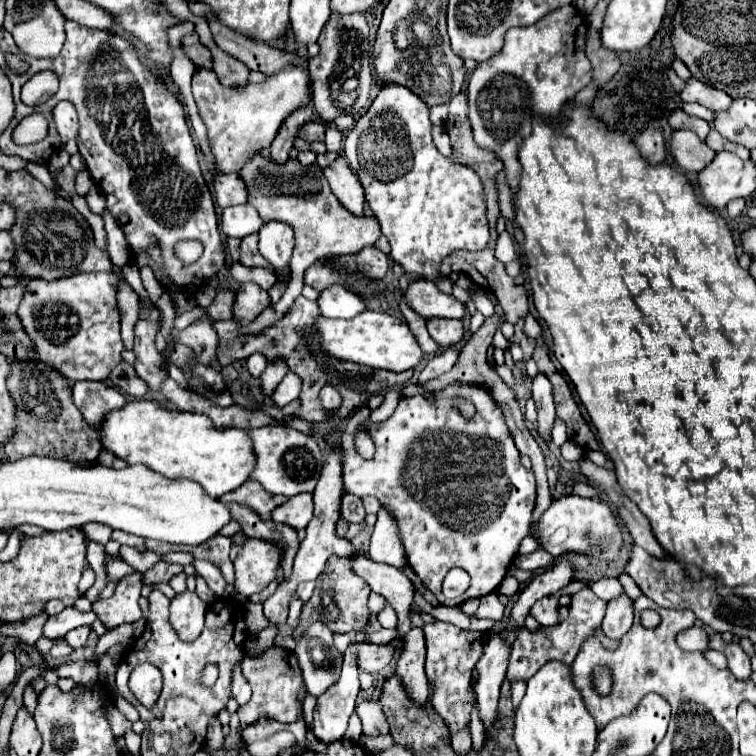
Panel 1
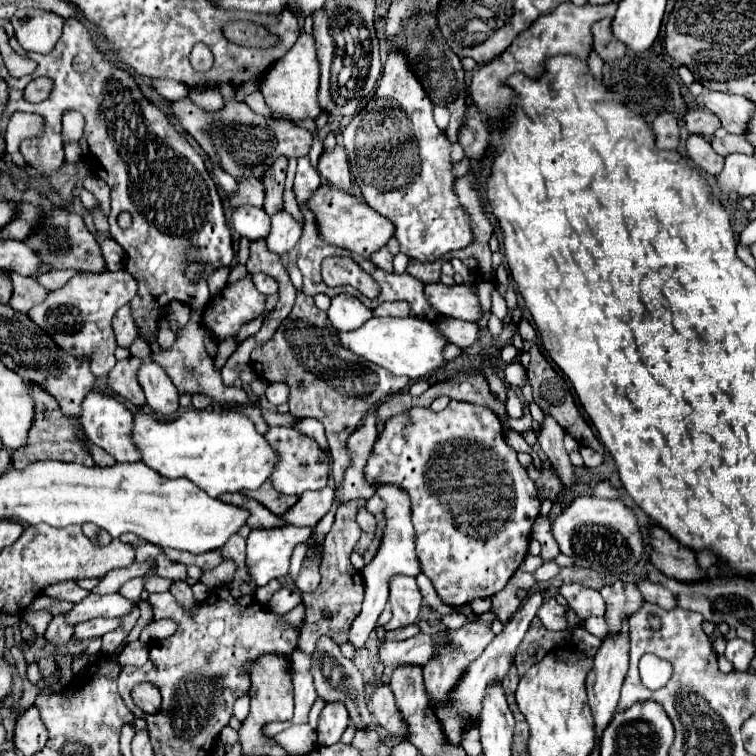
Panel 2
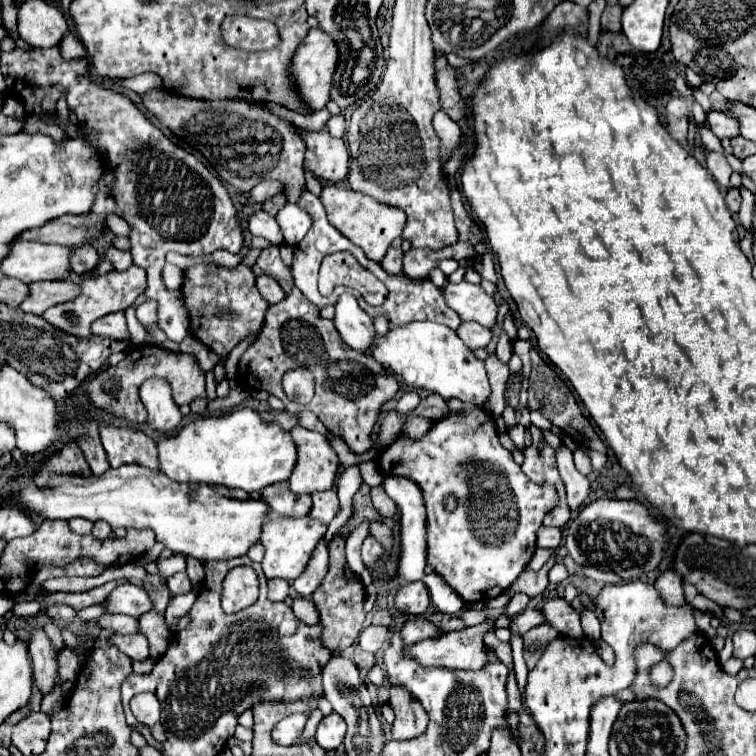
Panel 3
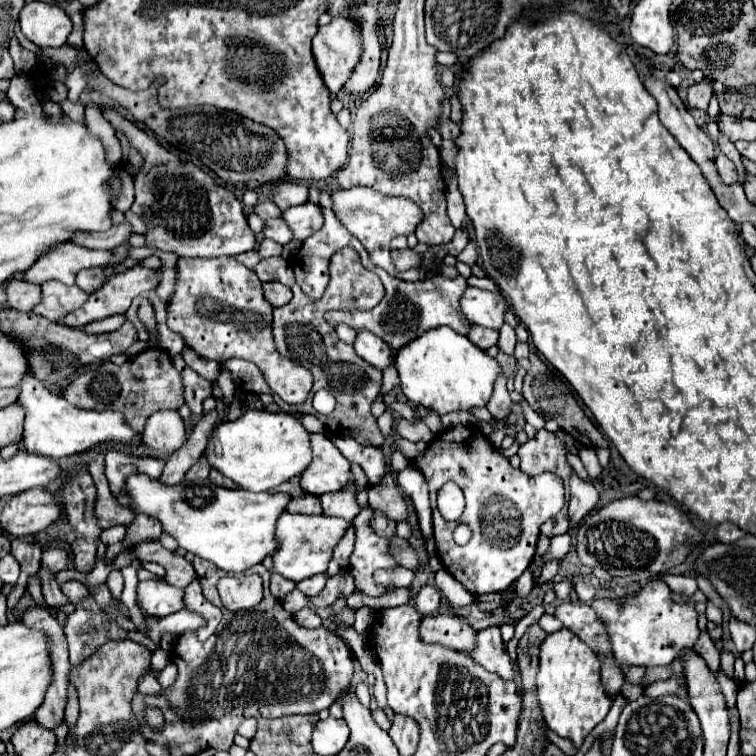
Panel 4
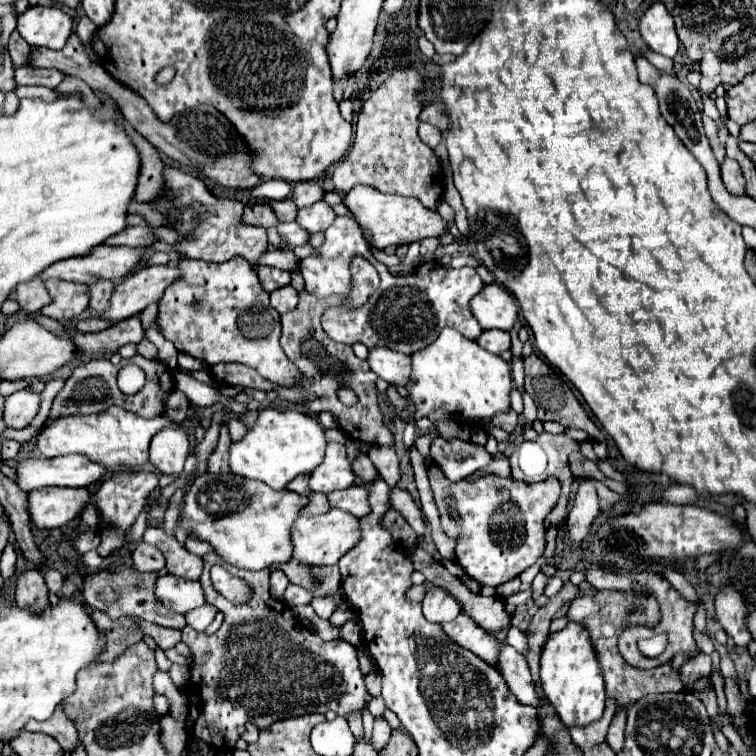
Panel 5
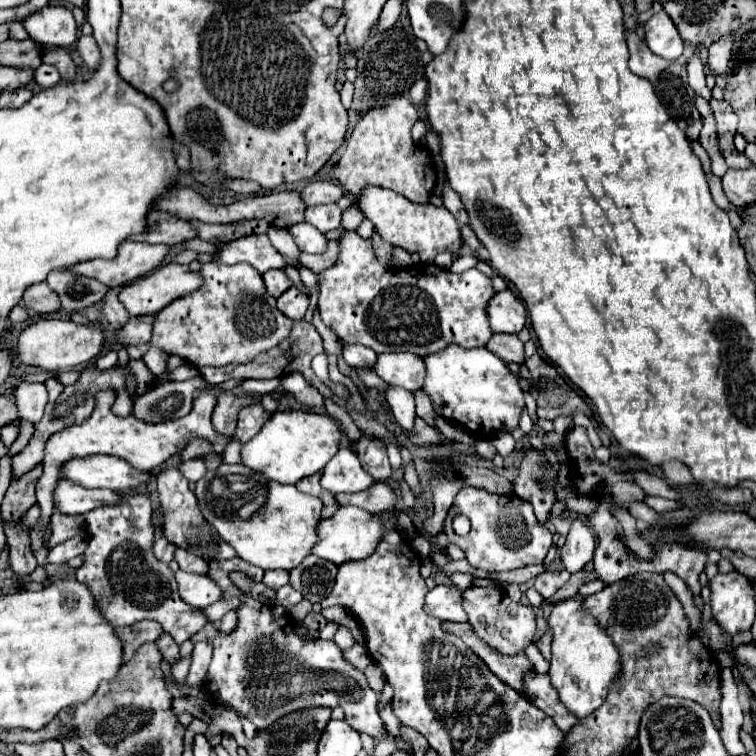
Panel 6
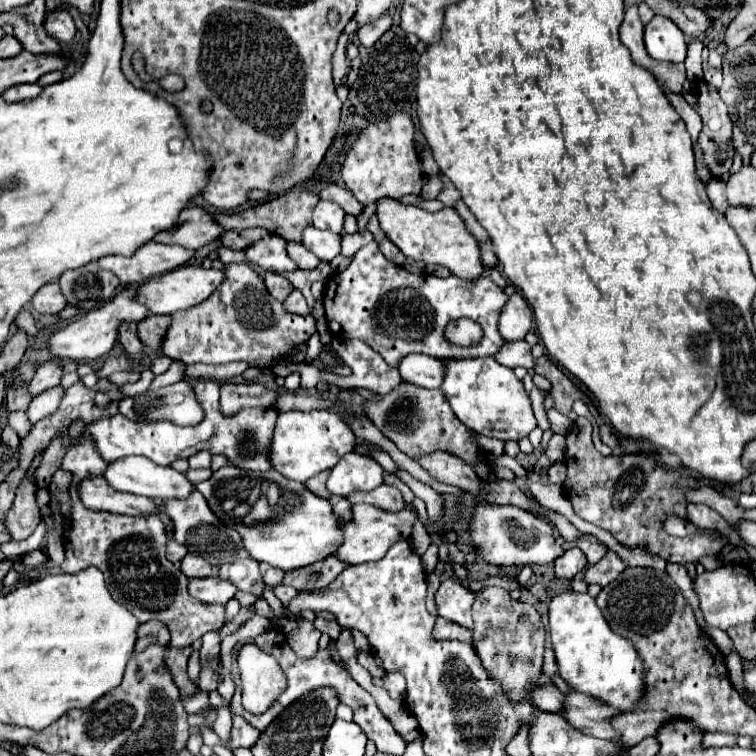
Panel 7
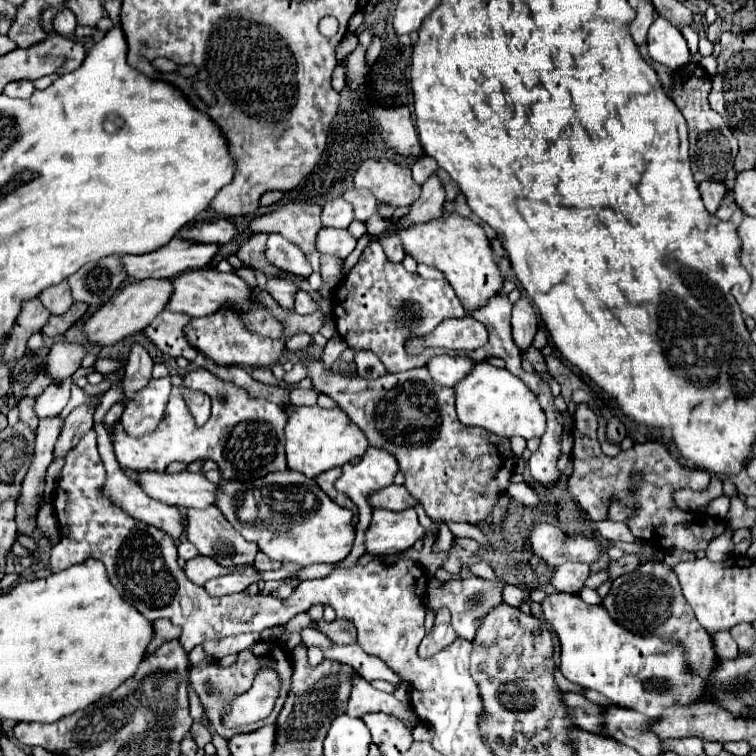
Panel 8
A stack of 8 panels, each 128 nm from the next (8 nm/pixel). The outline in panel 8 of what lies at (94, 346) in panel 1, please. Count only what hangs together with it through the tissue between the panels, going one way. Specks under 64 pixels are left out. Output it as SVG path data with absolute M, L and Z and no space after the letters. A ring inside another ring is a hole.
M202 268L202 270L184 272L174 278L174 294L172 294L166 310L184 312L194 318L202 318L202 316L210 316L222 308L234 310L242 318L242 324L246 326L246 330L250 330L250 332L256 332L256 334L272 338L272 340L284 338L282 322L274 320L274 316L268 312L268 308L252 296L252 290L240 276L226 274L216 268Z

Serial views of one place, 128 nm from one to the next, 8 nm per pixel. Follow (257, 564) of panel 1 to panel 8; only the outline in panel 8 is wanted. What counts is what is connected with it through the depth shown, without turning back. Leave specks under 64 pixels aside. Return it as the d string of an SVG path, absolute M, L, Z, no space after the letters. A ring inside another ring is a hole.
M376 508L372 522L366 530L368 554L398 554L414 546L416 540L424 540L426 530L418 522L414 508L402 512L390 512Z

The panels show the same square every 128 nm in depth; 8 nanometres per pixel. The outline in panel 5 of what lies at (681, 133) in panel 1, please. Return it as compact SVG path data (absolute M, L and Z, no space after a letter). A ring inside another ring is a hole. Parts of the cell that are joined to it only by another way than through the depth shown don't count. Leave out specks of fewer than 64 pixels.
M726 158L722 164L722 182L730 194L744 196L746 194L746 180L742 176L742 170L736 160Z

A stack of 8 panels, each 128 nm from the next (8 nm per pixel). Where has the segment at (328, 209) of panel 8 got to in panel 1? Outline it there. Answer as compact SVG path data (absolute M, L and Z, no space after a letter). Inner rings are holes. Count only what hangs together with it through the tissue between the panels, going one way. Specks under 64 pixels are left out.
M270 220L260 230L260 252L262 256L274 266L274 270L280 270L288 266L292 248L294 248L294 230L288 224L282 224L278 220Z

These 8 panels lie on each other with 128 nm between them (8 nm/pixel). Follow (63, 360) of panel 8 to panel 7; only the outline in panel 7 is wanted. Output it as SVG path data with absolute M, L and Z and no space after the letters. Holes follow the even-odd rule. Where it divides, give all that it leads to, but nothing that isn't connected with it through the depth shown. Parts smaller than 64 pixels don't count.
M48 360L48 362L40 364L30 382L30 394L38 396L40 392L44 392L48 388L58 386L62 380L62 368L64 368L64 364L58 360Z

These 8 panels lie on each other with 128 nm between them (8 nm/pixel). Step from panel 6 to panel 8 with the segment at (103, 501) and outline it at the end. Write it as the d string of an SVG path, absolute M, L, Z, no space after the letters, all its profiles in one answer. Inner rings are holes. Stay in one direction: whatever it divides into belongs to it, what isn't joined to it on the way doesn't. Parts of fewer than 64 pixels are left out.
M122 386L110 388L110 390L102 396L102 402L100 402L100 406L96 408L96 414L93 416L93 429L96 430L97 434L98 451L106 470L106 486L104 486L104 492L106 492L106 494L104 494L104 496L110 498L114 504L122 506L132 518L136 518L136 520L140 520L140 522L144 522L144 524L156 526L156 528L160 528L162 532L166 532L168 536L172 536L174 540L180 540L180 536L184 534L184 518L182 518L182 512L180 512L176 506L170 506L170 504L164 504L164 502L160 502L160 500L154 500L154 498L146 496L146 492L142 492L142 488L138 488L138 484L136 484L132 478L128 478L128 476L122 472L120 464L116 462L114 448L112 448L112 440L110 440L110 436L108 436L106 426L102 424L102 416L105 416L106 410L108 410L114 402L118 402L120 398L124 398Z

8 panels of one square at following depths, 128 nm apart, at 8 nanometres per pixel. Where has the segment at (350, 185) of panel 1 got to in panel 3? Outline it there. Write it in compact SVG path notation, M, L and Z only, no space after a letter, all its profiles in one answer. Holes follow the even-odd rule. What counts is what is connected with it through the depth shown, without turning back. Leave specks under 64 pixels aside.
M326 126L318 132L302 130L302 128L296 128L296 132L306 142L304 170L312 172L316 178L322 178L326 182L344 182L350 164L350 156L344 140L330 136Z

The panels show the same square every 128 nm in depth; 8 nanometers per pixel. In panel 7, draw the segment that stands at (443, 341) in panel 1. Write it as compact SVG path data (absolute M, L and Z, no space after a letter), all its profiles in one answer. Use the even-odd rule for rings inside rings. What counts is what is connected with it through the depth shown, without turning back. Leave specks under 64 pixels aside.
M518 340L518 342L506 342L500 352L494 356L500 364L508 366L508 368L516 368L516 366L524 366L528 370L534 368L534 358L532 358L532 352L530 352L530 344L524 342L524 340Z

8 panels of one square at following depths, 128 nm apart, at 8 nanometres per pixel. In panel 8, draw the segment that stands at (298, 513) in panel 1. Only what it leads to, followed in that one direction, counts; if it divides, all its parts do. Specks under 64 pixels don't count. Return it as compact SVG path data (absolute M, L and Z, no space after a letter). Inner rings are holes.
M388 486L382 488L378 492L374 492L370 496L370 504L374 508L386 508L386 510L406 510L406 508L414 508L418 504L418 500L414 496L410 496L410 492L406 492L404 486Z

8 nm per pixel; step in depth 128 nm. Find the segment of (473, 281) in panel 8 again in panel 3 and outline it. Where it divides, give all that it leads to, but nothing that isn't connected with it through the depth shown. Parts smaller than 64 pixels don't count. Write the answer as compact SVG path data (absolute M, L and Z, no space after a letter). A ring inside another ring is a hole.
M324 186L320 200L328 212L330 224L338 228L356 246L360 246L366 252L366 256L374 262L382 262L386 250L390 248L390 242L402 236L406 214L400 208L380 204L362 192L354 192L350 188L338 188L338 186Z

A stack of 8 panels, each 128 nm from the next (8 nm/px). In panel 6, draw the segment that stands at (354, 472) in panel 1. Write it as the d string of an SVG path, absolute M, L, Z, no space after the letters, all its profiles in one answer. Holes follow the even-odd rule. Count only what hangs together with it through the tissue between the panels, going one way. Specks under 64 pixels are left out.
M464 486L458 496L454 498L454 504L446 518L446 536L452 544L460 546L466 554L466 560L486 572L504 572L522 568L528 564L542 564L550 546L552 546L552 534L550 530L540 524L534 516L534 510L528 502L514 498L500 498L496 494L488 494L486 490L476 490L470 486ZM456 514L468 516L472 528L466 536L458 536L452 530L452 518Z

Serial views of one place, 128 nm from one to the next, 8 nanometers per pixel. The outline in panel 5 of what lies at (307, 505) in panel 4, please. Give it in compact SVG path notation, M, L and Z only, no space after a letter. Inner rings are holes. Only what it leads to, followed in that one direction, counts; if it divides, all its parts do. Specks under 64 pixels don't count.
M310 494L310 504L302 510L302 516L312 516L312 514L324 514L330 510L328 498L322 494Z

